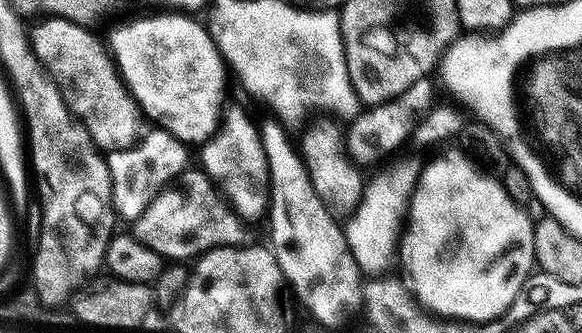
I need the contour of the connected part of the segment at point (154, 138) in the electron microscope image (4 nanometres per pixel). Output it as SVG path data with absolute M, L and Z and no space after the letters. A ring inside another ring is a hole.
M153 127L151 131L137 140L132 147L119 148L107 153L112 183L112 206L121 221L131 222L138 219L142 210L146 210L146 206L154 202L154 198L162 189L173 183L183 172L189 171L189 145L174 138L174 134L170 134L164 128Z

